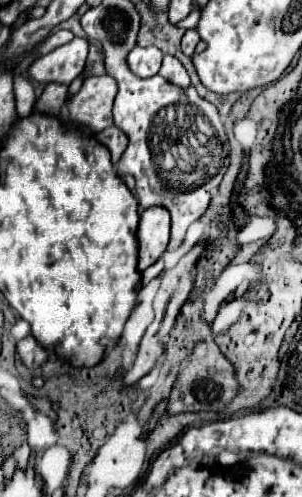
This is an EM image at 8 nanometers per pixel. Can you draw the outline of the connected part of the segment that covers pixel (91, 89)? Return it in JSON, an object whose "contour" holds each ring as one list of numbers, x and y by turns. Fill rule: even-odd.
{"contour":[[109,75,87,77,81,89,67,101,71,121,99,133,113,125,113,99,117,95,117,81]]}

